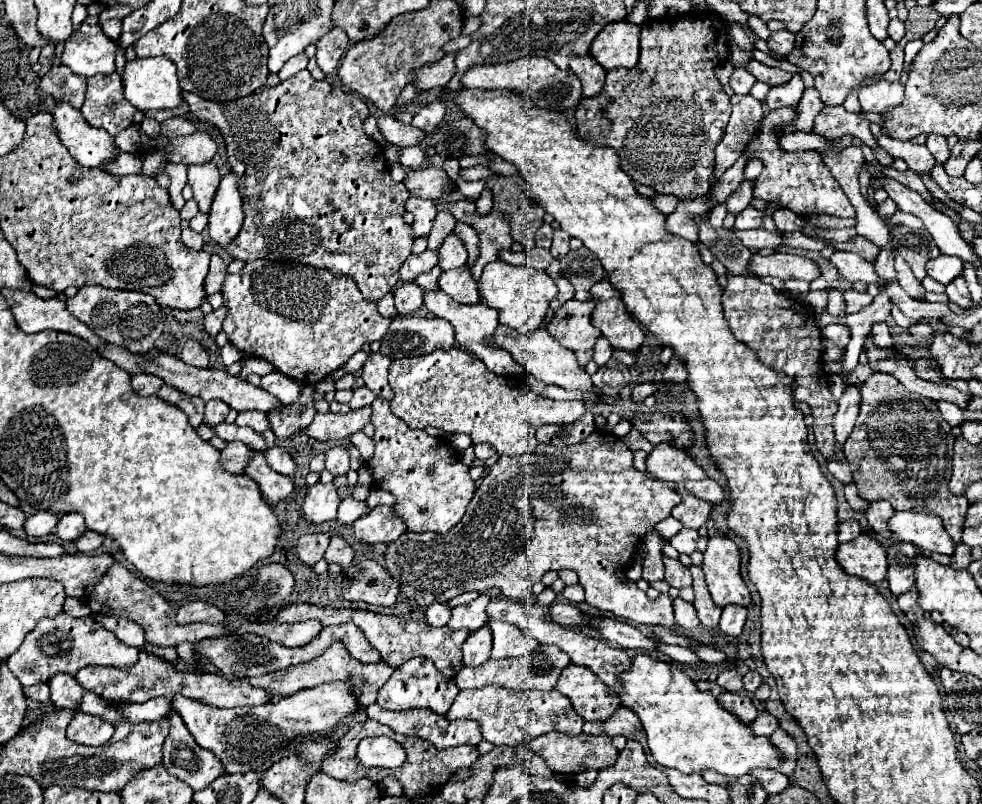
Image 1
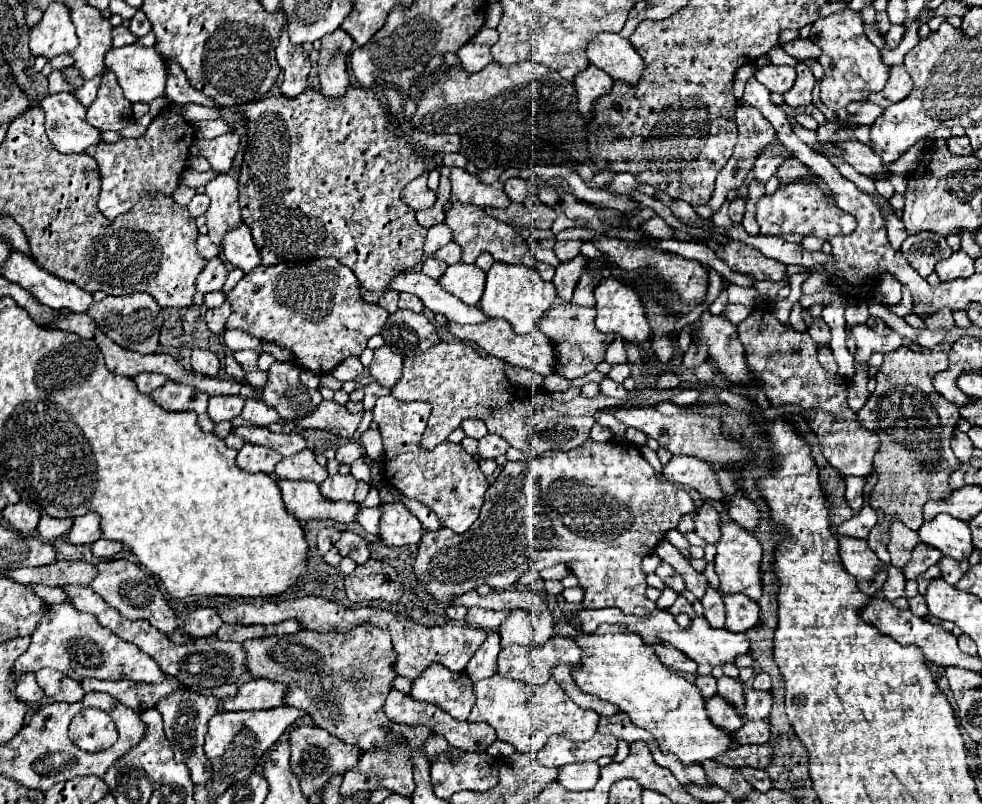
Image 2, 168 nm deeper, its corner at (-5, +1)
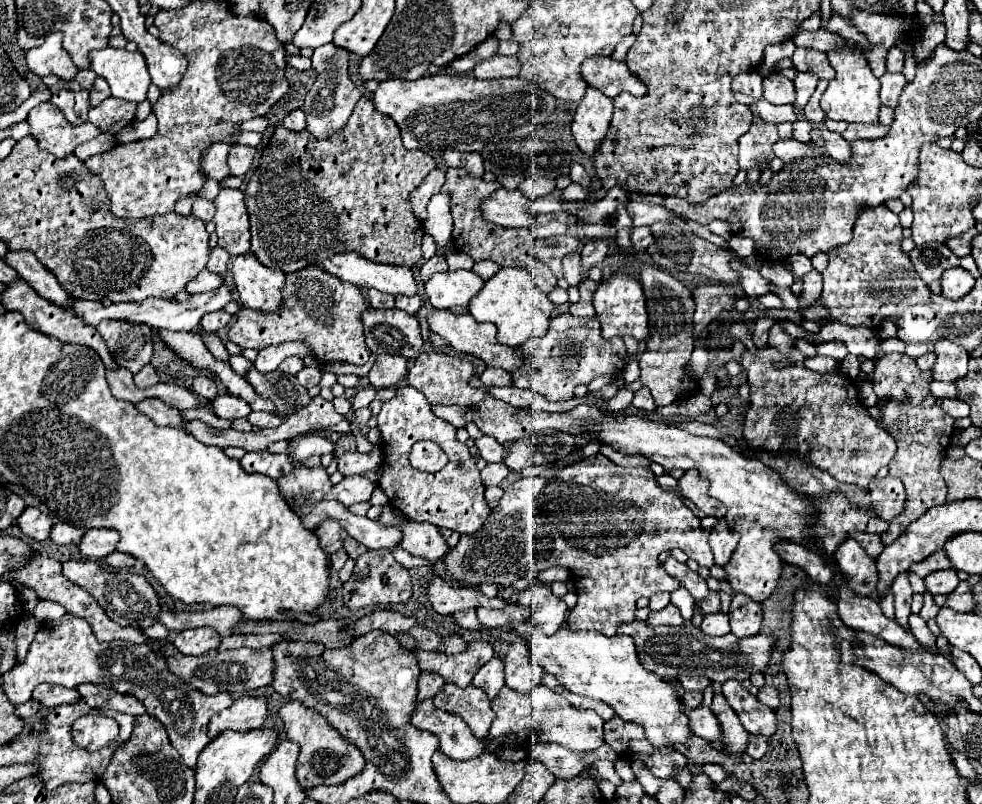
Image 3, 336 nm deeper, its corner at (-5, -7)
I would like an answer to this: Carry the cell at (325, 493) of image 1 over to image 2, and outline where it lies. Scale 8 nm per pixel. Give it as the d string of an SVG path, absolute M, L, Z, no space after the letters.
M349 474L349 476L329 476L325 482L319 484L323 498L329 498L333 502L349 502L353 500L353 492L357 488L357 480Z

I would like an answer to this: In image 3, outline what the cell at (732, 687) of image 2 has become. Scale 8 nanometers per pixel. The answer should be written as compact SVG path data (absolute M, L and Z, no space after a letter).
M715 694L713 704L711 704L713 714L717 716L721 730L723 730L723 738L721 738L721 748L727 756L739 756L745 752L747 746L747 730L741 726L737 714L733 714L733 708L727 704L723 694Z

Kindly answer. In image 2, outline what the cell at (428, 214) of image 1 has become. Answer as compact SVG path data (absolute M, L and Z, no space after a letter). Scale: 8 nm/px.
M427 172L411 180L405 188L401 198L413 208L413 210L429 210L437 202L437 194L427 186Z

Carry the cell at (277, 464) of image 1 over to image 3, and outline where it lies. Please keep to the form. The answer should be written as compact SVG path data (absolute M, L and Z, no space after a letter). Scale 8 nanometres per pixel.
M323 466L295 468L291 474L279 478L277 484L285 502L299 516L309 514L333 486Z

